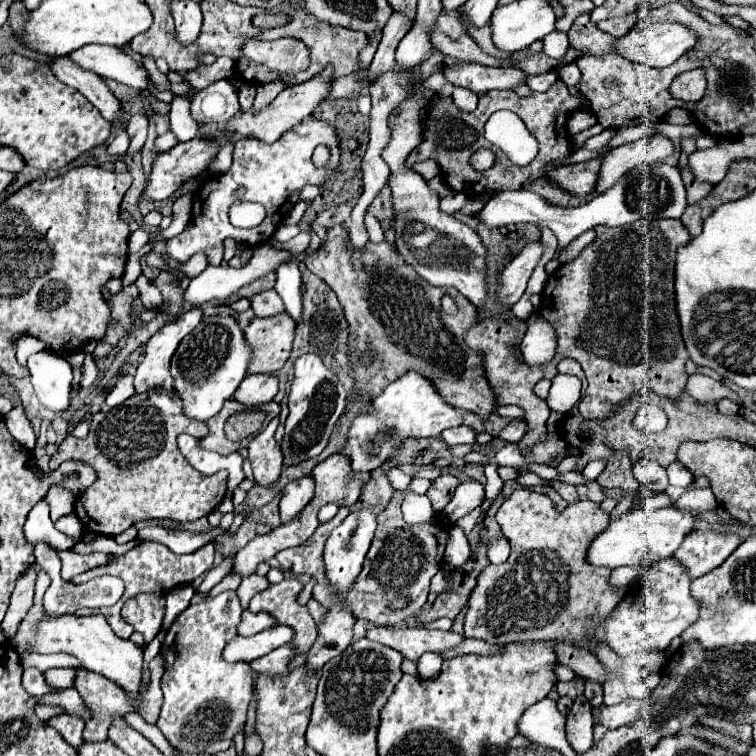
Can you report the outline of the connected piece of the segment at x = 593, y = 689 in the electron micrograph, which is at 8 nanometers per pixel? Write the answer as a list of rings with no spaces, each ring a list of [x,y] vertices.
[[[587,681],[587,687],[585,687],[585,697],[589,699],[591,705],[601,705],[603,703],[603,691],[601,691],[601,685],[599,683],[593,683],[593,681]]]

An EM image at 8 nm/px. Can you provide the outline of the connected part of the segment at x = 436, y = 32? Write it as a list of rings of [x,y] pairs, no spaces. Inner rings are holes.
[[[451,15],[451,19],[439,19],[433,29],[431,41],[435,49],[451,57],[455,63],[481,63],[489,67],[497,67],[497,65],[515,67],[525,57],[531,57],[533,53],[543,53],[543,41],[535,41],[533,45],[529,45],[529,49],[521,49],[521,53],[511,53],[507,59],[491,57],[467,35],[457,15]]]

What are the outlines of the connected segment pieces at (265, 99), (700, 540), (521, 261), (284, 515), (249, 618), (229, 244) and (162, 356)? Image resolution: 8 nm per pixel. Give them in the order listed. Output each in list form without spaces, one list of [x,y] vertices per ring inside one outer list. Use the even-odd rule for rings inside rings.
[[[275,81],[275,83],[265,83],[265,85],[257,85],[257,95],[255,95],[255,103],[253,103],[253,109],[255,111],[261,111],[261,107],[267,107],[279,91],[285,89],[285,83],[281,81]]]
[[[695,529],[691,535],[687,535],[687,539],[673,557],[689,569],[689,575],[693,579],[697,579],[721,565],[741,543],[741,535],[735,533]]]
[[[537,239],[537,241],[527,243],[523,247],[523,251],[519,251],[511,259],[511,263],[501,273],[501,287],[497,291],[497,297],[501,303],[511,307],[519,301],[519,297],[523,295],[527,281],[529,281],[533,269],[537,267],[543,253],[545,253],[545,245],[541,239]]]
[[[301,477],[289,483],[281,493],[281,503],[279,503],[281,521],[283,523],[293,521],[293,517],[297,517],[301,509],[305,509],[305,505],[313,499],[313,493],[315,493],[315,487],[311,477]]]
[[[249,609],[243,611],[241,617],[241,625],[239,625],[239,633],[241,635],[255,635],[265,627],[275,625],[275,617],[271,617],[267,611],[259,611],[259,613],[251,613]]]
[[[227,238],[224,241],[224,261],[230,261],[235,255],[247,250],[248,246],[238,245],[234,240]]]
[[[199,307],[189,309],[187,313],[179,315],[175,321],[167,323],[165,327],[161,327],[149,341],[147,341],[147,351],[145,351],[145,359],[139,363],[137,373],[135,373],[135,391],[143,393],[149,391],[157,385],[161,385],[161,389],[169,389],[171,393],[173,389],[173,377],[169,373],[169,361],[171,355],[175,353],[179,341],[197,327],[197,323],[201,321],[203,313]]]

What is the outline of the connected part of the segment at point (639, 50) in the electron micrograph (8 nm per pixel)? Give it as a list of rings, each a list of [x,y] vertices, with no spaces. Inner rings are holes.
[[[643,19],[625,37],[617,39],[615,47],[621,57],[633,63],[643,63],[649,67],[669,67],[677,61],[677,57],[683,57],[695,45],[697,45],[697,33],[691,27],[683,23],[653,23]]]

